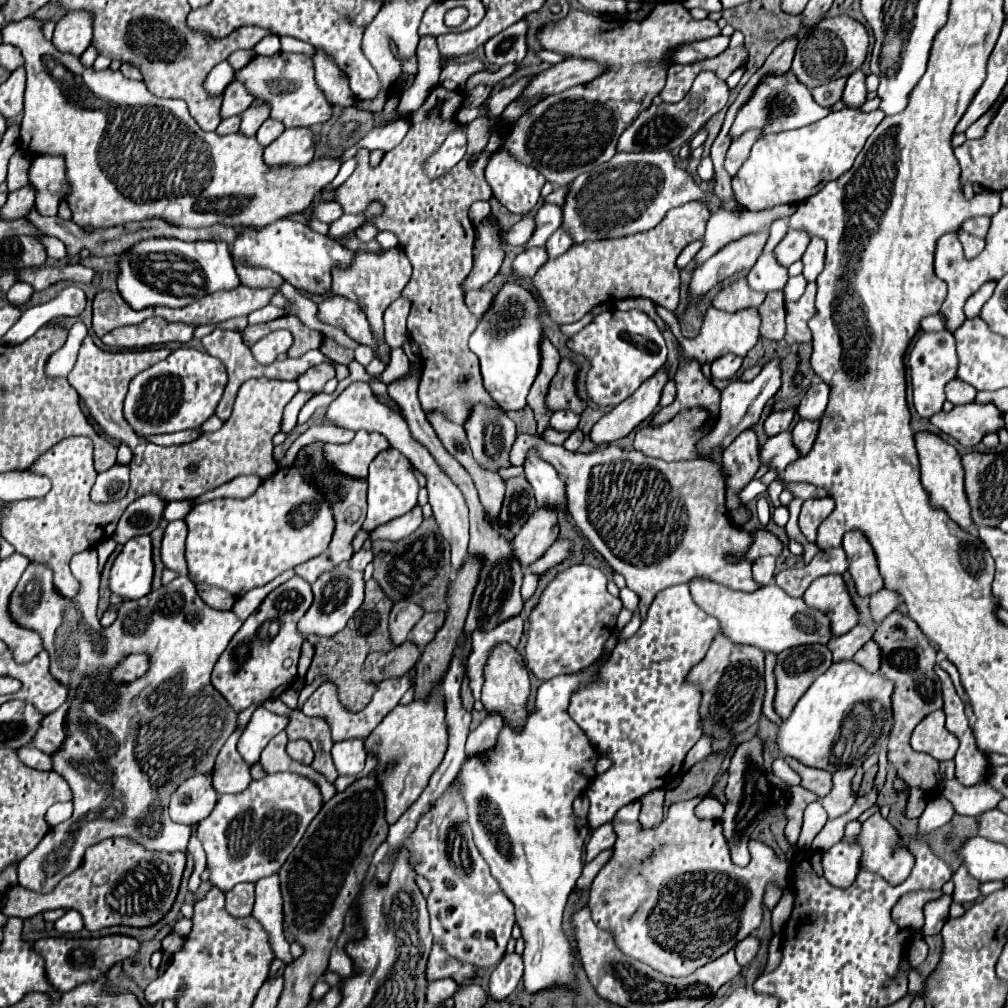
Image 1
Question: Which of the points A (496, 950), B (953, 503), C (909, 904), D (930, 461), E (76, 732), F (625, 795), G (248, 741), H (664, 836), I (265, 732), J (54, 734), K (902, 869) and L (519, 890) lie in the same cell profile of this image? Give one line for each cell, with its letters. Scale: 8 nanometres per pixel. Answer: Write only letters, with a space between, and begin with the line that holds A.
A
B D
C
E
F
G I
H
J
K
L

